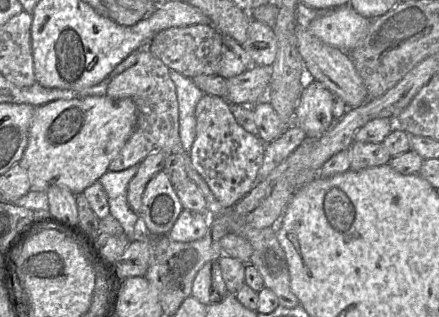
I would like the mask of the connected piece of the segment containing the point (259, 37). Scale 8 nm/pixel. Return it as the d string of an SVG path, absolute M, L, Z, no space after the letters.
M250 18L247 36L246 42L241 46L251 57L252 66L271 66L277 57L278 50L273 28Z

